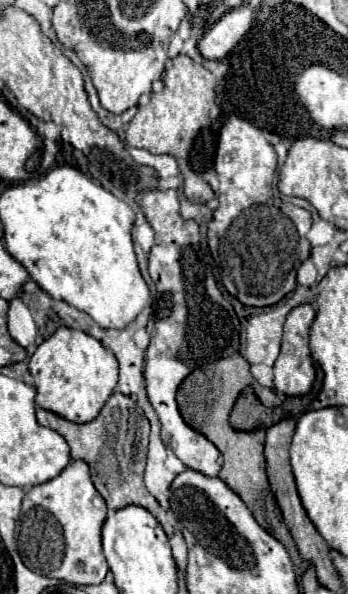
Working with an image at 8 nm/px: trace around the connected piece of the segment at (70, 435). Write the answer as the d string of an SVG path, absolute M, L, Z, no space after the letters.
M37 407L37 421L43 427L57 431L67 441L67 445L71 449L71 459L81 457L91 469L95 469L99 449L105 443L105 427L103 427L101 415L91 423L79 425L79 423L71 423L51 411Z

